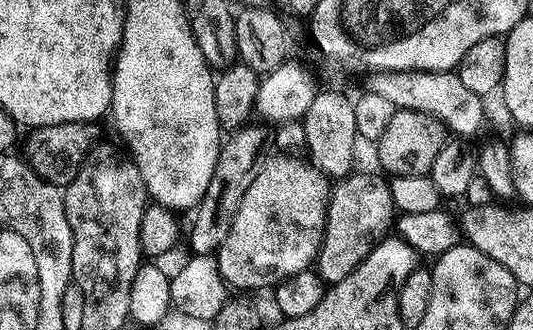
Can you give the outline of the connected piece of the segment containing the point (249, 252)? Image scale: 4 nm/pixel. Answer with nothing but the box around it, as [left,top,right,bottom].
[215,154,330,292]

